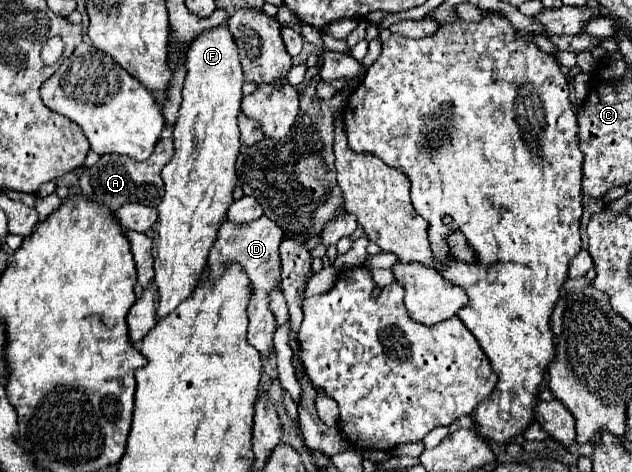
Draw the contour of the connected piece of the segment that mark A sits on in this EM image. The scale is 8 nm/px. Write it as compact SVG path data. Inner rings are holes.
M170 137L160 139L152 157L146 161L134 161L134 159L122 157L122 155L102 155L100 161L90 169L96 201L110 207L112 211L120 209L128 201L158 207L162 201L162 193L164 193L160 171L166 165L166 161L170 161L172 155L174 155L174 145L172 145Z

